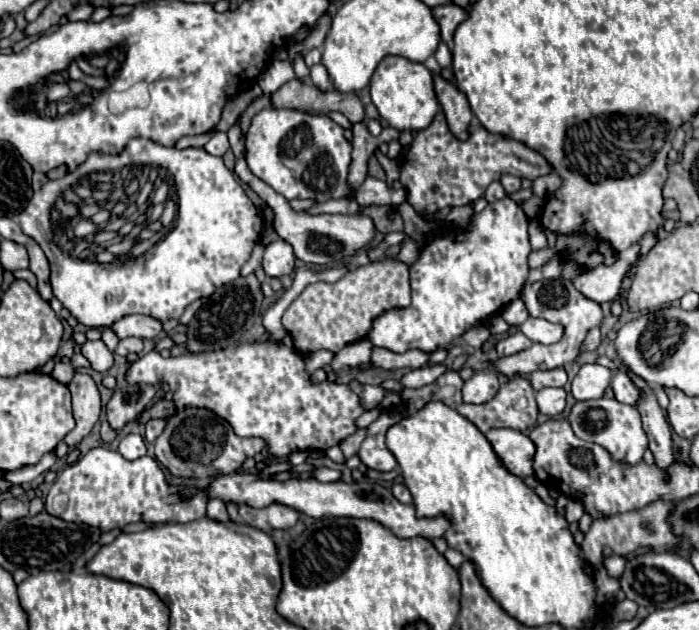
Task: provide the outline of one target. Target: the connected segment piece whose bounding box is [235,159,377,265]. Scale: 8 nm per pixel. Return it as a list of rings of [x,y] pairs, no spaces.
[[[237,159],[235,173],[275,211],[275,223],[273,223],[275,231],[279,233],[279,237],[283,241],[287,241],[293,247],[295,257],[305,263],[329,265],[329,263],[345,261],[345,259],[357,255],[361,249],[365,249],[375,239],[377,229],[375,229],[375,223],[371,221],[371,217],[367,217],[367,215],[307,215],[305,211],[295,213],[295,211],[291,211],[289,201],[283,195],[277,195],[267,183],[263,183],[249,171],[245,159]]]

